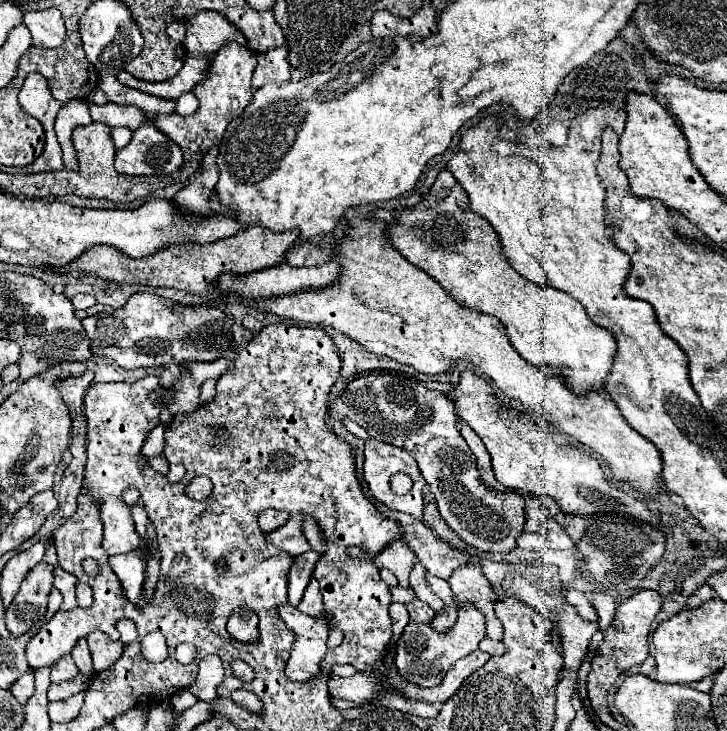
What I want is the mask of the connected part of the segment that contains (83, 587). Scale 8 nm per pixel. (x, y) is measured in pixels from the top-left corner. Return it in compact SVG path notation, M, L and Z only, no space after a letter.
M77 583L77 601L79 607L89 607L93 601L93 591L87 583Z

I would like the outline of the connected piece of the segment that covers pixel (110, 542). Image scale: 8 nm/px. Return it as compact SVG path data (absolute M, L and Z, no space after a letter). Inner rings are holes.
M105 497L103 499L101 521L105 525L103 547L109 555L151 547L151 543L135 531L129 505L125 505L121 497Z

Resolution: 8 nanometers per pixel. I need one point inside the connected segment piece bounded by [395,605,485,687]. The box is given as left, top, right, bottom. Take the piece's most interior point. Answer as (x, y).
(424, 655)

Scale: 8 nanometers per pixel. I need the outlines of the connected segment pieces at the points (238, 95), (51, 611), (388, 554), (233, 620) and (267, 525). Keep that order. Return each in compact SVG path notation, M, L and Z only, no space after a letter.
M228 42L221 47L211 61L211 67L207 71L207 79L195 87L195 95L199 99L199 109L191 117L181 117L177 113L168 115L153 115L151 125L159 129L172 139L183 152L183 145L190 150L186 150L193 155L205 156L208 150L215 145L218 146L223 139L223 133L229 125L229 121L237 115L243 113L243 109L251 103L253 99L253 89L251 89L251 75L257 67L257 53L245 49L244 46L235 42Z
M53 589L51 595L49 595L49 609L47 609L45 621L49 621L49 619L59 611L59 607L61 607L61 593L59 593L57 589Z
M403 541L389 545L383 553L375 556L374 563L377 567L391 569L399 581L399 585L405 587L405 583L409 583L409 575L413 565L417 563L415 553L407 547Z
M235 609L233 615L229 617L227 631L237 641L245 643L255 641L258 638L258 624L255 624L255 619L254 612L245 611L245 609Z
M263 511L259 515L259 527L263 531L275 531L279 527L283 527L283 523L287 523L289 519L289 513L283 513L283 511Z

